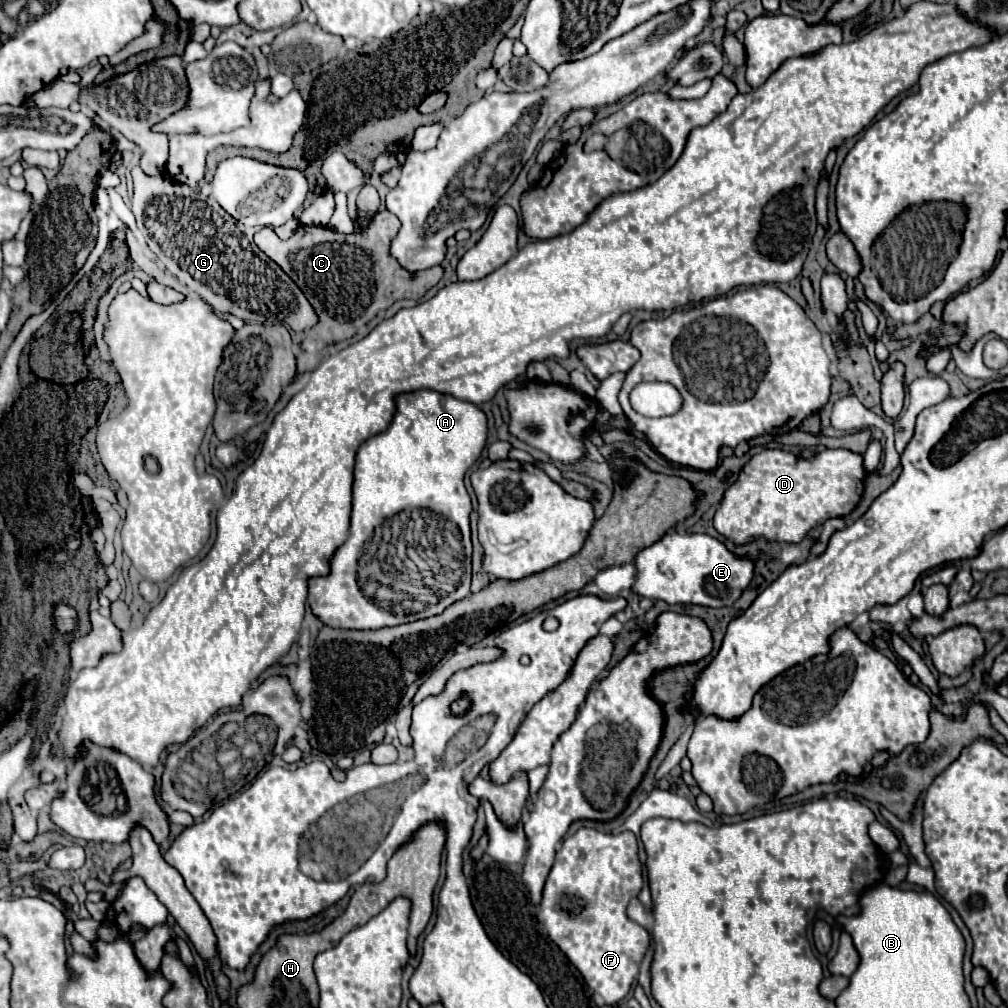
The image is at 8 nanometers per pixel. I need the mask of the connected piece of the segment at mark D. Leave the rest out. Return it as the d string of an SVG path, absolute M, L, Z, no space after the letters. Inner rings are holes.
M766 448L742 466L738 480L724 492L714 516L714 528L738 544L758 536L776 542L800 542L828 518L850 514L860 502L864 478L862 456L844 448L826 448L814 460Z

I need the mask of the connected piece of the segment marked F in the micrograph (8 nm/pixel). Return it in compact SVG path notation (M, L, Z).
M580 828L574 836L566 838L556 852L554 866L546 878L542 900L538 904L538 920L544 924L550 940L570 958L570 962L582 972L588 986L602 996L606 1004L618 1004L626 998L650 944L648 932L626 916L626 906L630 898L640 892L640 888L642 864L638 860L636 836L632 832L612 836L590 828Z

